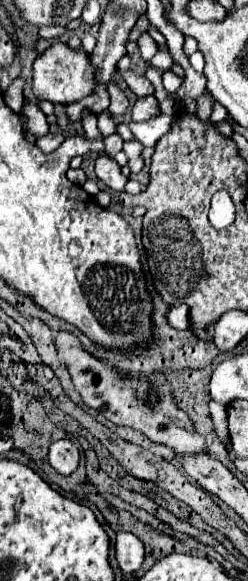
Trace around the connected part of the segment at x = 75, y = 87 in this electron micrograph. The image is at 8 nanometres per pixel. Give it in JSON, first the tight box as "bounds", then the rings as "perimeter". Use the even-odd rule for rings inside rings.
{"bounds":[32,40,96,104],"perimeter":[[[56,40],[50,44],[50,50],[40,54],[34,62],[34,76],[32,76],[32,90],[38,100],[48,100],[52,104],[70,104],[90,96],[96,88],[94,66],[90,64],[90,56],[84,48],[70,48],[68,44]]]}

